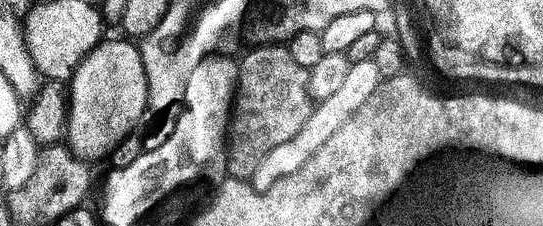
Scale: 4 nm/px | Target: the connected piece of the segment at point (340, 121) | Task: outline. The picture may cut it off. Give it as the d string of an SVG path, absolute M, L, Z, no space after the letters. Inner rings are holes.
M374 60L352 66L345 88L324 104L325 109L332 116L321 116L321 114L315 113L311 116L308 124L306 124L306 128L291 143L278 146L276 150L261 159L250 179L251 187L255 191L265 192L267 188L274 186L282 178L297 173L298 170L308 165L310 158L323 146L326 146L326 143L330 142L334 138L334 134L345 124L347 120L345 114L352 115L357 113L369 101L369 98L373 96L373 92L380 85L380 81L381 76ZM336 114L342 115L334 116Z

